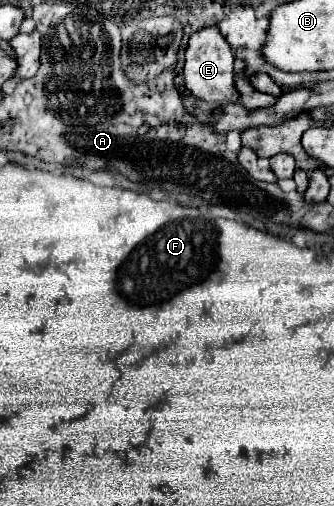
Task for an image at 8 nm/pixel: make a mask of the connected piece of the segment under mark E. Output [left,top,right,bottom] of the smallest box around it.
[185,26,239,104]

